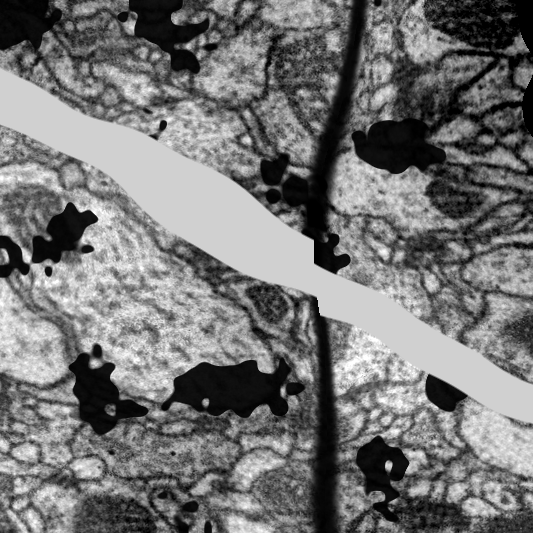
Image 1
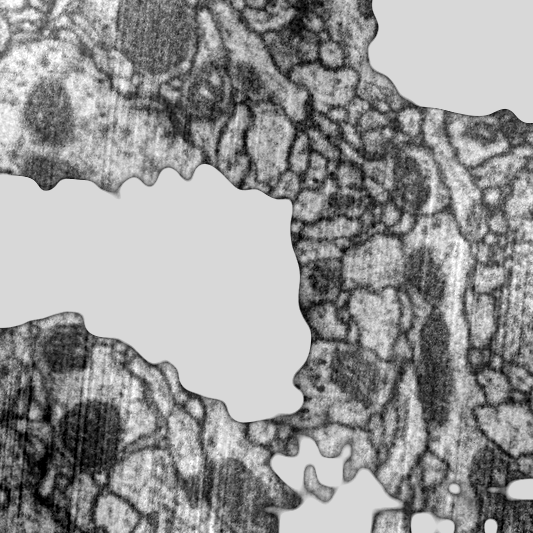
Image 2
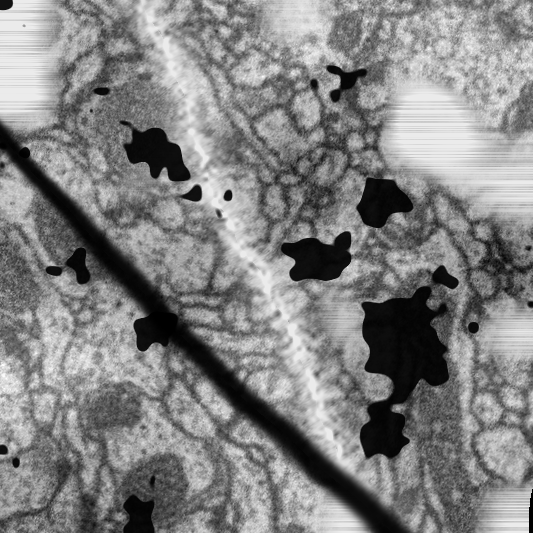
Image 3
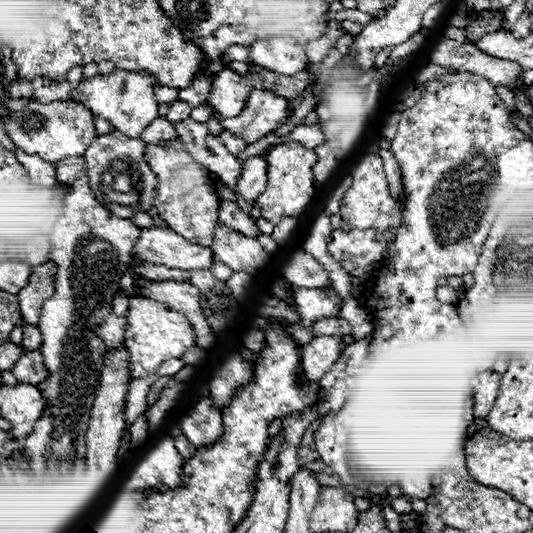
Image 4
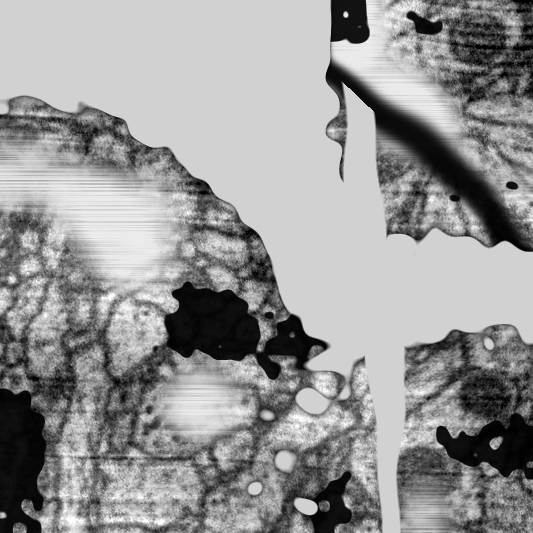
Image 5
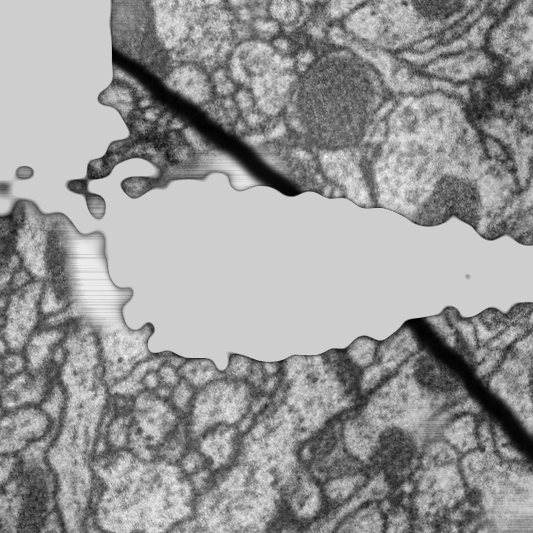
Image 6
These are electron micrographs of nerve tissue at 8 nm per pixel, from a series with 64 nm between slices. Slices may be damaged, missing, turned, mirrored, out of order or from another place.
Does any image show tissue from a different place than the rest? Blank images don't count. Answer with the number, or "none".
1

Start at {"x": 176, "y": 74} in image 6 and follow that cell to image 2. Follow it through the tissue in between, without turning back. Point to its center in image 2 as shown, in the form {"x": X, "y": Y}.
{"x": 276, "y": 17}

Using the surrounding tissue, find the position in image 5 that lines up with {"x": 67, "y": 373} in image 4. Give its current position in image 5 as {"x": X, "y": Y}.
{"x": 45, "y": 388}

